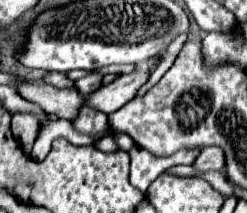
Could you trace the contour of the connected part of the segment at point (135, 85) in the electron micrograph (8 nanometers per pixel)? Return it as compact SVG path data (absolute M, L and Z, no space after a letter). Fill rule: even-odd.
M155 60L137 64L131 74L123 74L117 80L113 80L111 84L105 84L97 92L89 94L87 106L101 110L105 114L119 110L123 104L127 104L129 100L133 100L137 96L139 88L151 78L153 68L155 68Z

